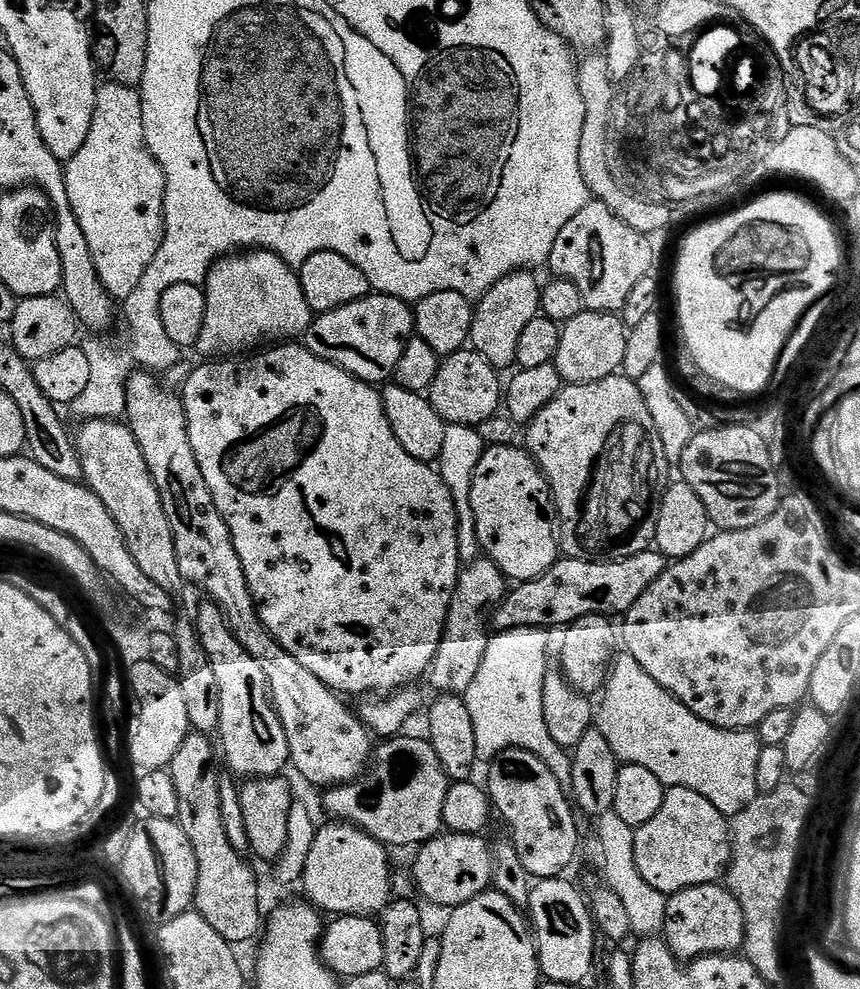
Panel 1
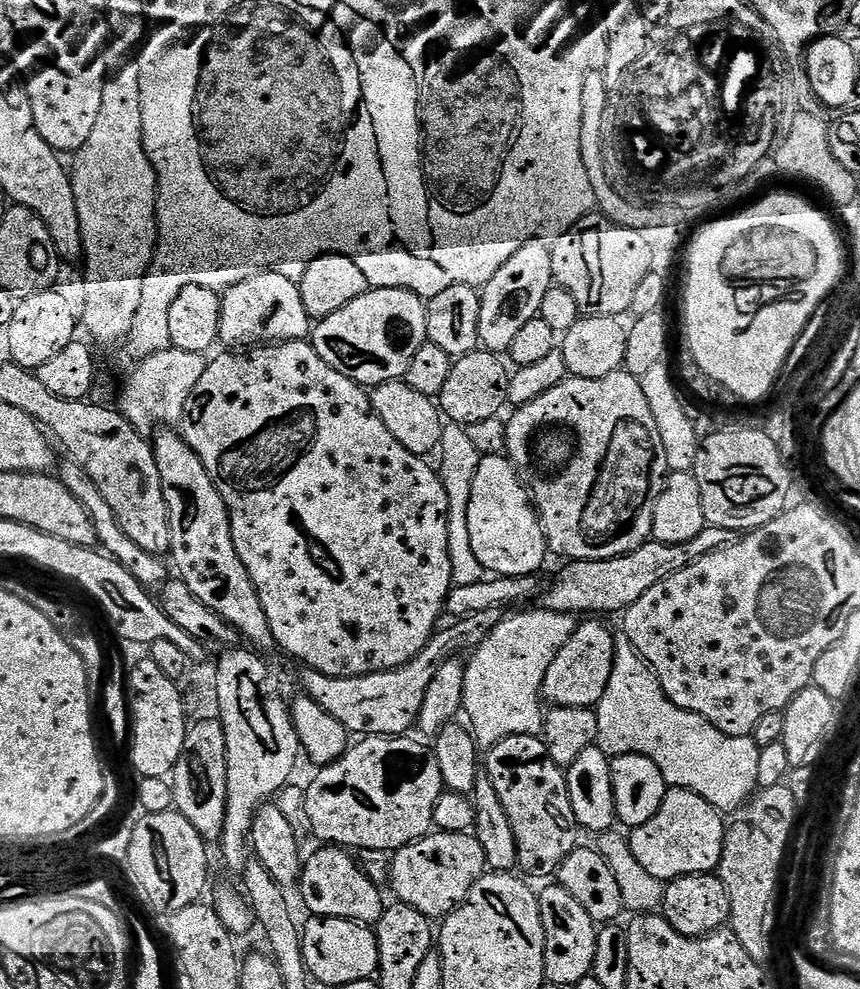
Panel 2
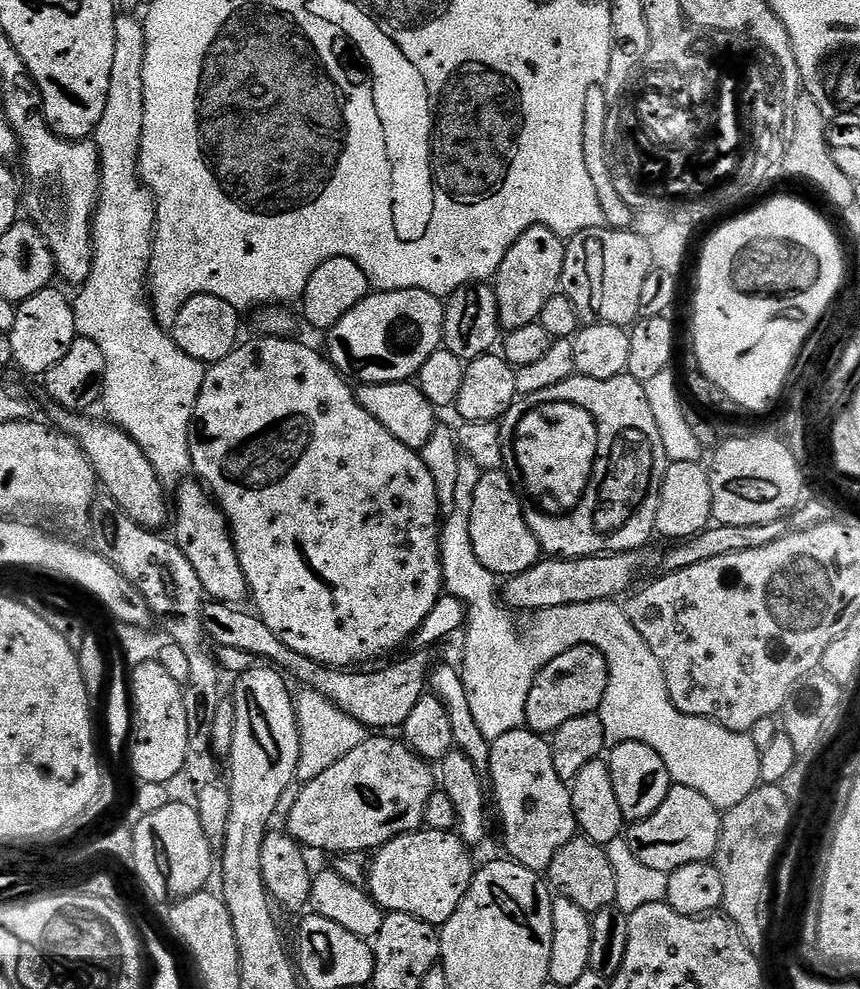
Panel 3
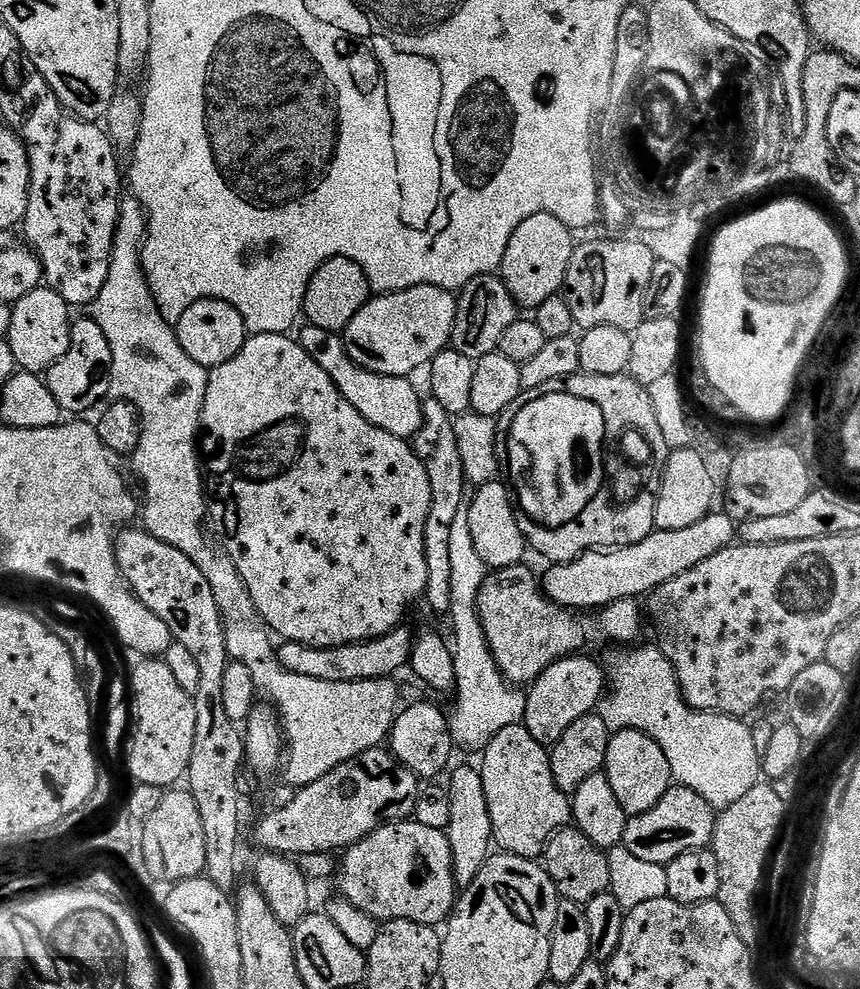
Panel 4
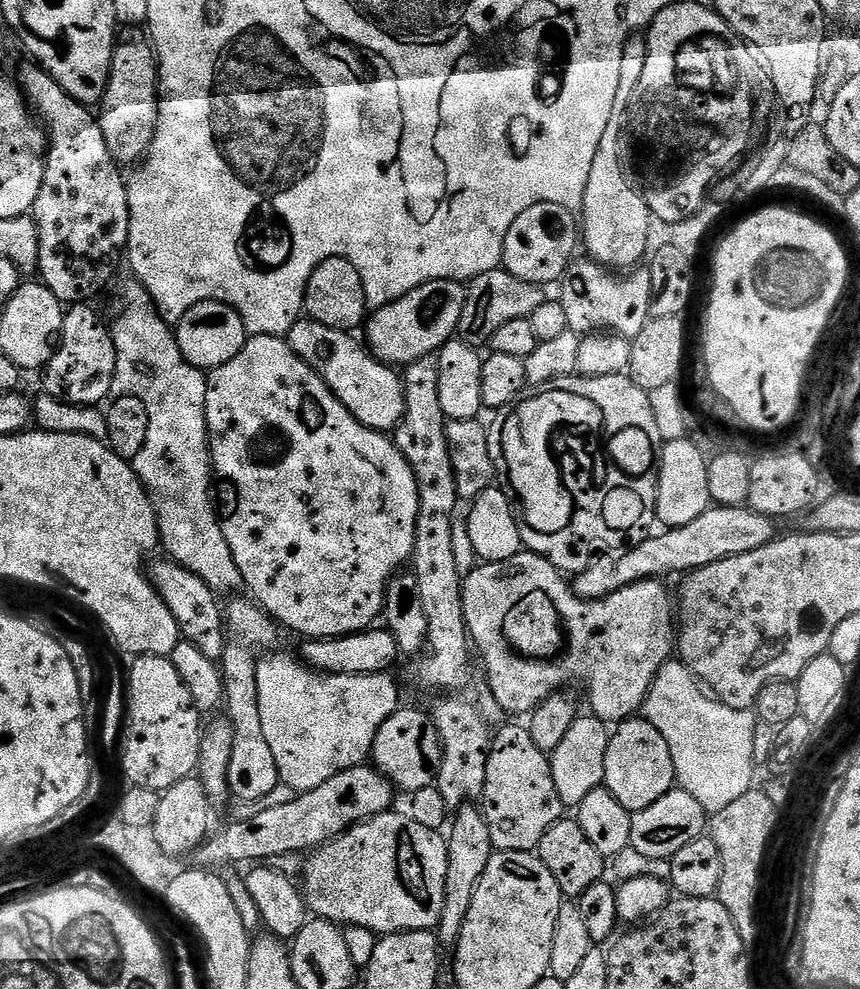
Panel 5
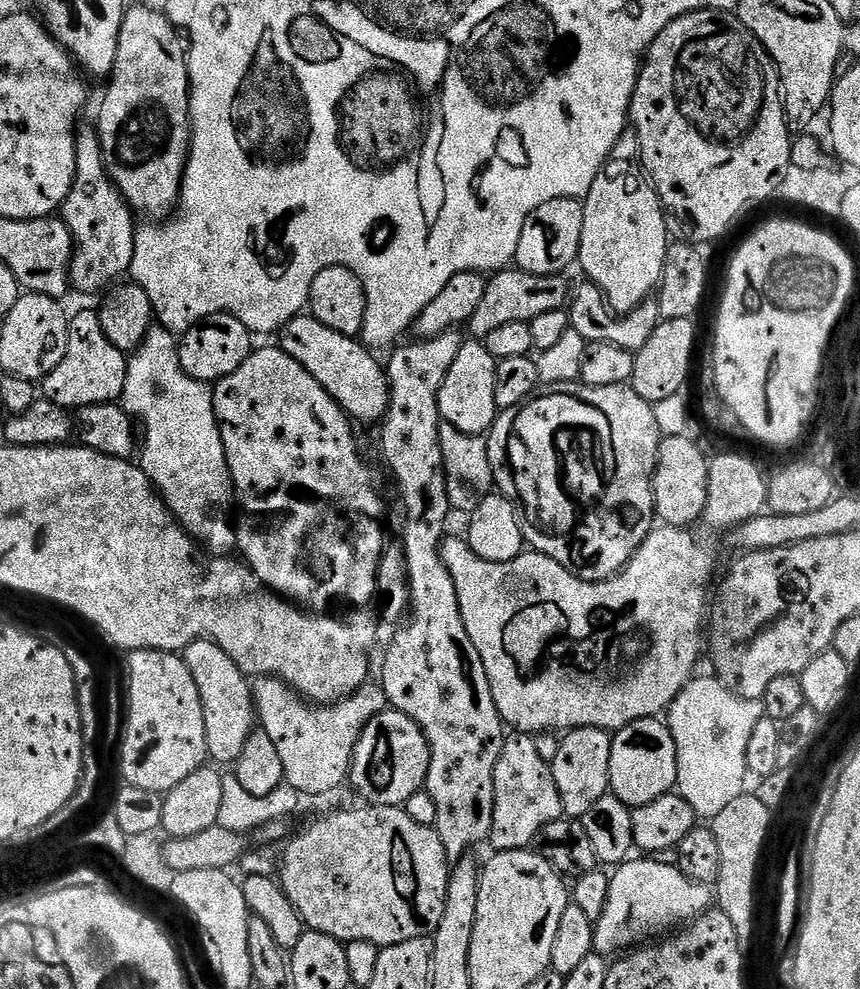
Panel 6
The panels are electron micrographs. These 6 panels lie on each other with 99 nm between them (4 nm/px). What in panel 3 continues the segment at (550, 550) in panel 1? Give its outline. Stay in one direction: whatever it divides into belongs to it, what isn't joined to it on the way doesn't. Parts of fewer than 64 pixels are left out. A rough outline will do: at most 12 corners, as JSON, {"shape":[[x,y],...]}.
{"shape":[[508,473],[474,486],[470,542],[497,578],[541,559]]}

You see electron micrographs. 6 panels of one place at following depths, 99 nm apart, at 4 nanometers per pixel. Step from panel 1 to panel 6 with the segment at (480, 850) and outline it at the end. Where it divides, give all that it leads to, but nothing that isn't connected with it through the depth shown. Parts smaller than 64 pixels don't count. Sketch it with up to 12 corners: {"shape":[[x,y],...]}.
{"shape":[[403,807],[320,816],[279,857],[313,932],[431,936],[450,861]]}

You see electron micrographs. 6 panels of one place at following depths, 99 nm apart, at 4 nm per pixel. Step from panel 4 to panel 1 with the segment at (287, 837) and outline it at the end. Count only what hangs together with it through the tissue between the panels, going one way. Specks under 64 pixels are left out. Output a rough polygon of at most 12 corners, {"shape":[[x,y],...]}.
{"shape":[[385,739],[324,808],[393,849],[441,835],[427,739]]}

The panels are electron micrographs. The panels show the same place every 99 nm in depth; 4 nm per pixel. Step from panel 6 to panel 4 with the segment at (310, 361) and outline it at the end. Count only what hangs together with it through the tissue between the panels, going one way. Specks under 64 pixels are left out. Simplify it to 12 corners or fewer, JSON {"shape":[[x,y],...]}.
{"shape":[[298,332],[342,398],[366,422],[412,441],[424,400],[407,376],[374,374],[343,339]]}

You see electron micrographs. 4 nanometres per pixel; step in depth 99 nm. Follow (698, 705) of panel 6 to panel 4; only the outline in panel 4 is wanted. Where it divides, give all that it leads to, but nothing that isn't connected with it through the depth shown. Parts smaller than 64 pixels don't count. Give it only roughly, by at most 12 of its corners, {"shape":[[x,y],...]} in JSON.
{"shape":[[659,646],[620,650],[609,733],[654,738],[729,808],[762,780],[743,719],[689,708]]}

